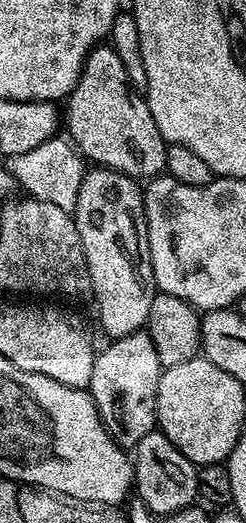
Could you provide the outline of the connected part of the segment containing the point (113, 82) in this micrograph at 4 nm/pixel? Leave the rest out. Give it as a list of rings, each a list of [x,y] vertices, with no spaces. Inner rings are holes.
[[[111,44],[97,45],[86,59],[78,83],[66,98],[62,121],[66,129],[68,125],[72,145],[82,158],[92,160],[93,166],[113,169],[133,179],[151,179],[165,172],[169,144],[158,131],[154,115],[150,115],[145,94],[133,86]]]

